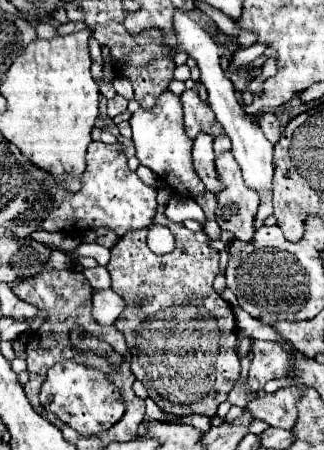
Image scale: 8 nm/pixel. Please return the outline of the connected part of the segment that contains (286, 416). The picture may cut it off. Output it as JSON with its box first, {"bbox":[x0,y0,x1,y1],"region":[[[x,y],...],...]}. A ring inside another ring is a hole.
{"bbox":[246,386,302,428],"region":[[[294,386],[280,388],[274,394],[266,394],[262,398],[252,400],[246,408],[250,408],[250,412],[254,412],[254,416],[258,420],[268,422],[270,426],[292,428],[298,420],[296,402],[300,400],[300,396],[302,396],[302,392]]]}

